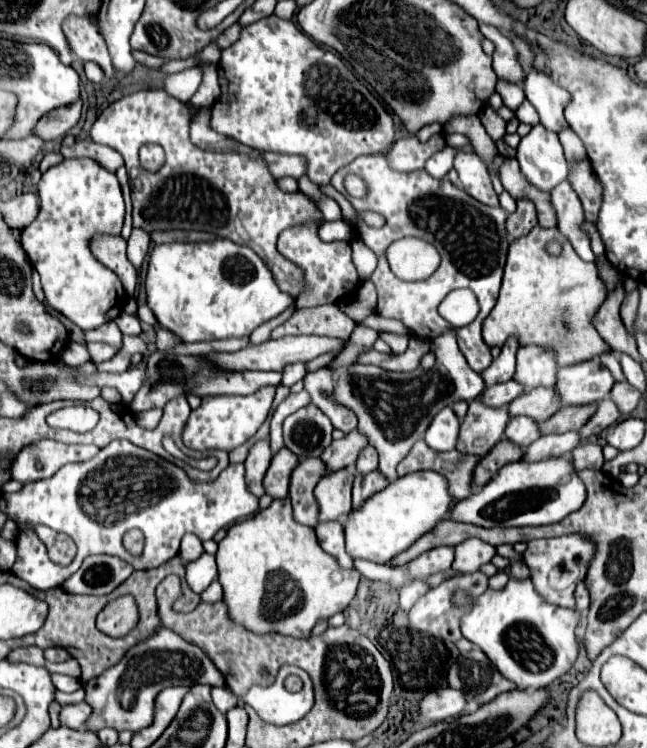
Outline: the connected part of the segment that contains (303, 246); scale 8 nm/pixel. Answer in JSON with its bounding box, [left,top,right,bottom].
[277,224,359,306]

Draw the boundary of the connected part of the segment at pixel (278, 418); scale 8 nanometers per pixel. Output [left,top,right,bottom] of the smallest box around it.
[271,390,311,454]

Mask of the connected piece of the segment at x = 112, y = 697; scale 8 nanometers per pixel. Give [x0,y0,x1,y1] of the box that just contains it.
[85,626,225,732]

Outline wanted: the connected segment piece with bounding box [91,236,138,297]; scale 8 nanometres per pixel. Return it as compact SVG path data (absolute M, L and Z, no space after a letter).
M95 236L91 250L97 260L111 268L123 282L127 297L134 297L138 285L138 271L125 256L125 240L119 236Z

